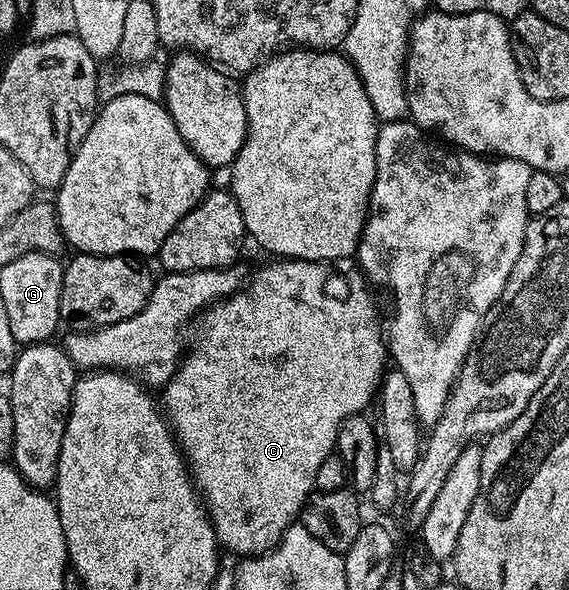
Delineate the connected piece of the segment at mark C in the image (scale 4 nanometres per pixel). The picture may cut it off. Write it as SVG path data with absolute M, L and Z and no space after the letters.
M271 260L268 266L263 266L259 271L250 275L249 281L242 288L235 291L235 293L229 295L228 298L224 298L215 303L214 306L207 307L202 311L201 317L198 319L199 331L195 334L195 343L189 346L186 351L185 357L180 361L178 370L175 371L175 375L171 377L171 381L161 390L161 406L165 411L165 417L168 422L171 423L172 431L178 441L179 448L183 452L184 459L187 463L187 469L191 472L191 480L195 483L196 490L199 491L205 505L208 514L211 516L211 524L215 528L215 537L218 538L220 547L224 551L232 550L233 553L239 554L238 556L258 556L260 554L267 553L268 550L274 548L278 544L280 538L283 537L287 527L292 525L300 517L303 510L304 502L315 490L315 477L317 476L317 468L321 468L321 464L325 459L332 454L335 450L335 441L339 435L339 425L343 423L346 418L353 416L354 414L362 414L368 408L371 398L376 397L377 391L383 381L385 373L385 365L389 358L389 351L385 345L385 334L379 326L375 323L375 310L367 303L367 298L363 294L357 294L357 292L351 292L347 299L330 299L329 296L323 294L321 289L321 275L319 276L319 270L321 270L320 263L317 262L301 262L298 260Z

